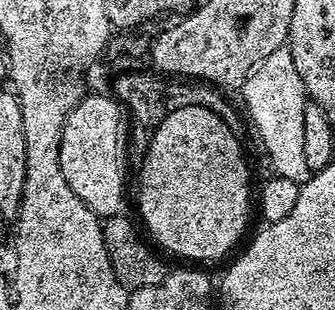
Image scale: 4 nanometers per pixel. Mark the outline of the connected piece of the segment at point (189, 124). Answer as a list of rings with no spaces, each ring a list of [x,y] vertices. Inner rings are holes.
[[[190,106],[171,110],[161,120],[149,144],[139,174],[139,214],[147,225],[146,233],[156,238],[167,250],[183,258],[196,258],[207,262],[210,258],[223,258],[239,242],[247,230],[247,217],[253,214],[253,186],[247,171],[247,158],[243,155],[240,135],[227,127],[225,120],[209,108]]]

